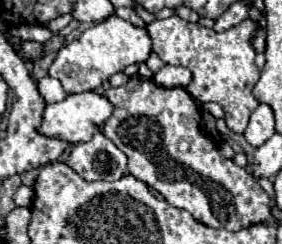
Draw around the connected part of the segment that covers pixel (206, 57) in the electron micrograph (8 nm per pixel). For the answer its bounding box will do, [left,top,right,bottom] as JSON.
[147,16,259,132]

